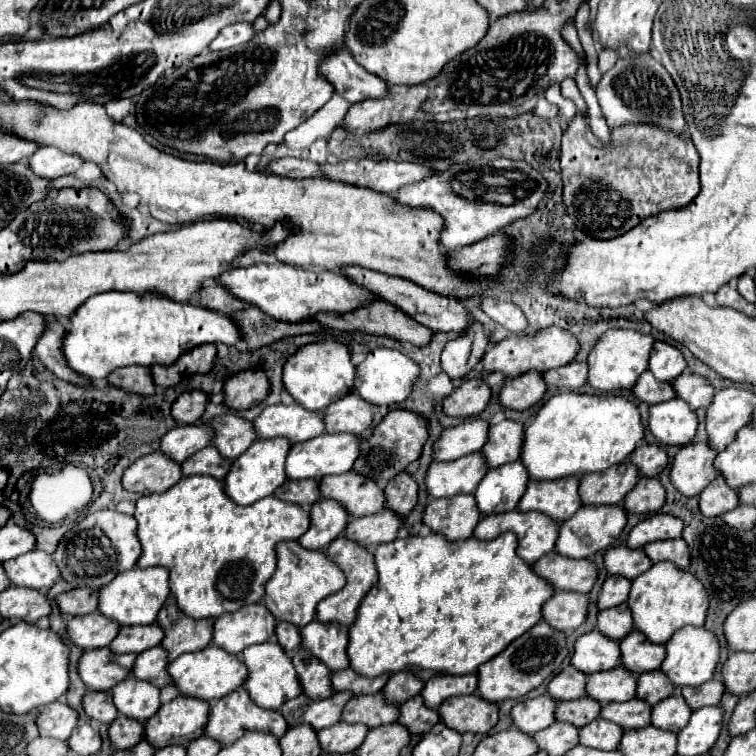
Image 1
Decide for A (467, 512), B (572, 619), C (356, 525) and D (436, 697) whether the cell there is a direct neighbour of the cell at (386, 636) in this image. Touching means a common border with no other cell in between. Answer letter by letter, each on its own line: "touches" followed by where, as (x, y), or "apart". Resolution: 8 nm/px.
A: touches (452, 539)
B: touches (544, 603)
C: touches (383, 542)
D: touches (451, 675)

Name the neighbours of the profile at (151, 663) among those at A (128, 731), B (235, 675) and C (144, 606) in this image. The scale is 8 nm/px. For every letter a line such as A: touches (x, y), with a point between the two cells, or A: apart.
A: apart
B: touches (169, 674)
C: apart

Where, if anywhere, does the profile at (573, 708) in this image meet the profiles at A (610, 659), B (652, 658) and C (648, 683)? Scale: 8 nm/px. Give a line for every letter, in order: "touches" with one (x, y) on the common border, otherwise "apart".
A: apart
B: apart
C: apart

